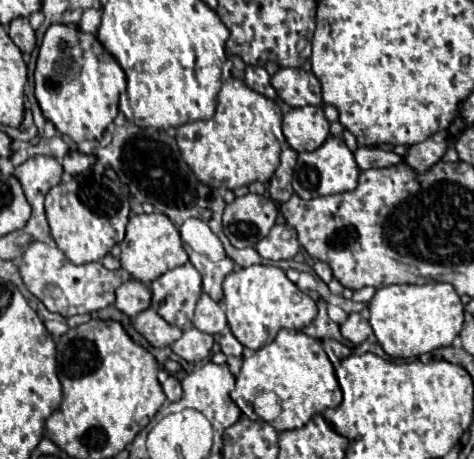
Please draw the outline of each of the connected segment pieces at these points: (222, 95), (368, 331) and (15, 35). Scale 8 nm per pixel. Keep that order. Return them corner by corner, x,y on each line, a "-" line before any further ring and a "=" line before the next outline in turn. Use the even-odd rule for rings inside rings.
248,66
244,80
228,78
222,84
218,92
218,108
210,120
182,124
176,130
176,142
182,158
198,180
212,188
226,184
230,190
248,186
256,180
264,184
270,180
280,164
285,142
282,110
274,100
278,100
278,92
272,88
268,72
262,66
=
350,314
348,320
340,326
340,330
342,330
342,336
356,346
372,338
372,326
368,324
366,318
362,318
362,314
=
14,18
8,26
8,34
24,54
30,54
36,48
36,32
32,30
28,18

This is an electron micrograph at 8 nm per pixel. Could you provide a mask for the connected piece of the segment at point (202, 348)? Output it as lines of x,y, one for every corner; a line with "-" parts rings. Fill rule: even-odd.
188,328
182,332
182,338
178,338
170,348
174,354
178,354
180,358
184,358
186,362
202,362
210,356
214,338
206,332
200,332
196,328

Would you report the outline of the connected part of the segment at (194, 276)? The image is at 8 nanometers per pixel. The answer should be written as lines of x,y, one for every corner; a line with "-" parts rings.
190,262
178,268
168,270
166,274
162,274
160,278
150,282
150,292
152,292
152,304
154,310
172,326
178,328
186,328
192,324
192,316
194,316
194,306
196,300
200,298
200,294
206,294
202,289
202,276

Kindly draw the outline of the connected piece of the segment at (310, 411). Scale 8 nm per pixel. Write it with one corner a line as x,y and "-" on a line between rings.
286,328
278,332
274,342
262,346
250,358
244,358
242,372
236,378
236,388
230,396
236,402
236,406
252,420
252,404
256,396
268,390
274,390
282,400
282,414
272,422
272,426
278,432
302,428
314,414
320,414
326,408
336,408
342,400
342,390
336,380
334,366
322,350
322,344
318,340
312,340
304,332

